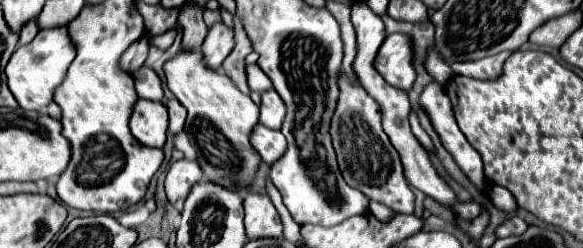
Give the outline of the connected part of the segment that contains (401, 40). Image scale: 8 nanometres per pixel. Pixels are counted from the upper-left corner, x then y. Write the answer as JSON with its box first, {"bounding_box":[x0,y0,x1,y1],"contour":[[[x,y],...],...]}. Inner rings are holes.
{"bounding_box":[375,34,415,92],"contour":[[[389,34],[375,56],[375,68],[387,84],[407,92],[415,82],[411,40],[405,34]]]}

